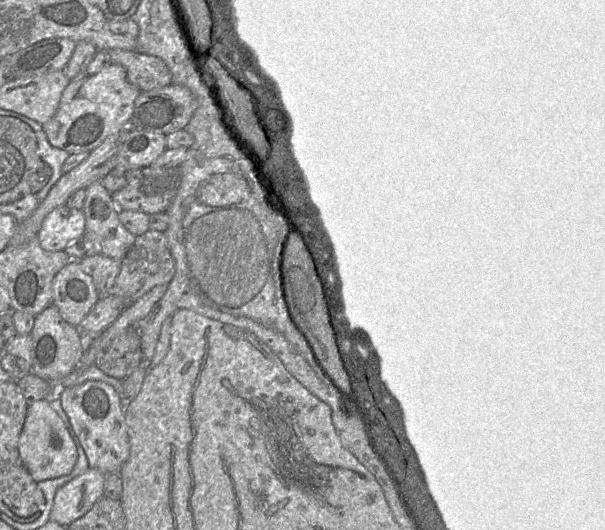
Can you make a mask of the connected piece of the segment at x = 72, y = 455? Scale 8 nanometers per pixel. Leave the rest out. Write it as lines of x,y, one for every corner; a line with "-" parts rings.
47,399
28,405
18,451
23,465
36,483
70,474
78,459
76,446
64,422

